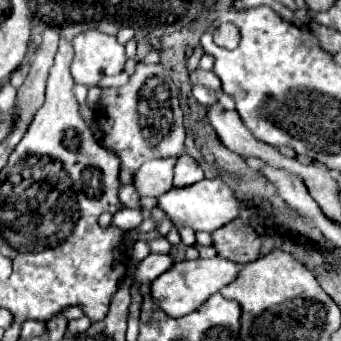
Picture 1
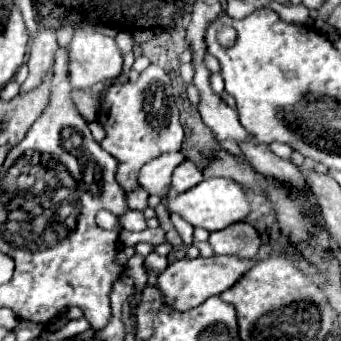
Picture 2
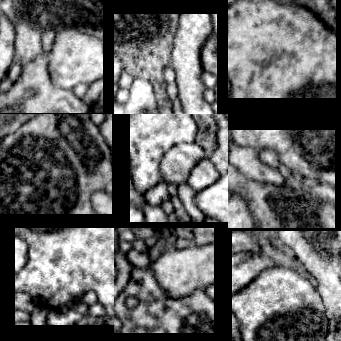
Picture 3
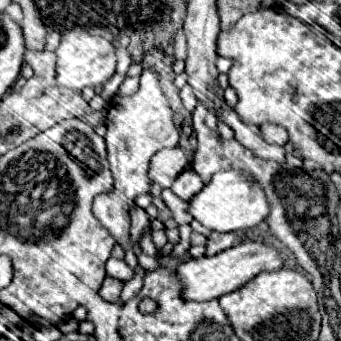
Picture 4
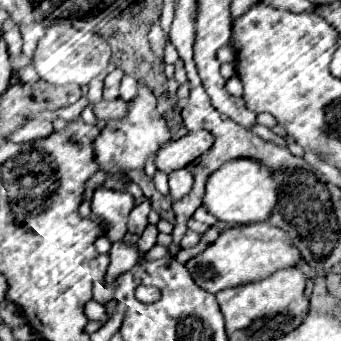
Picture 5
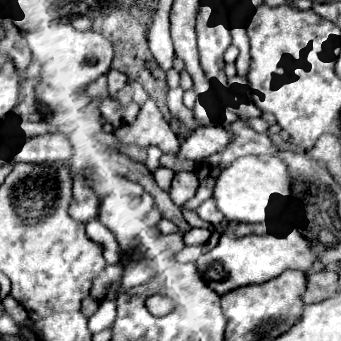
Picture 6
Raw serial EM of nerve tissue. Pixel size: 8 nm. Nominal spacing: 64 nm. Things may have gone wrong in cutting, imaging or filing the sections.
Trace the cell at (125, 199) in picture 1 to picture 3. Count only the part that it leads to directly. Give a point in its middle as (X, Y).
(158, 195)

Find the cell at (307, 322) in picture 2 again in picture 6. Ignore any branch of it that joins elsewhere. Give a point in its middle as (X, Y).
(255, 313)

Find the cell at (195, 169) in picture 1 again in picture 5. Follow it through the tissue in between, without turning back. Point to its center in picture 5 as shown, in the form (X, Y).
(180, 182)

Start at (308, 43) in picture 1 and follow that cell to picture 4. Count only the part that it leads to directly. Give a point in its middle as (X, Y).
(287, 72)

